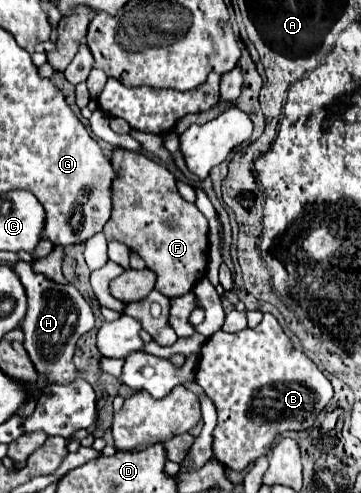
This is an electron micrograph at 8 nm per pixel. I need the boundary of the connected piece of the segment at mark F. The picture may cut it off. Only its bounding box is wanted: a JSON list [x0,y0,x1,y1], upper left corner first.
[103,147,209,297]

